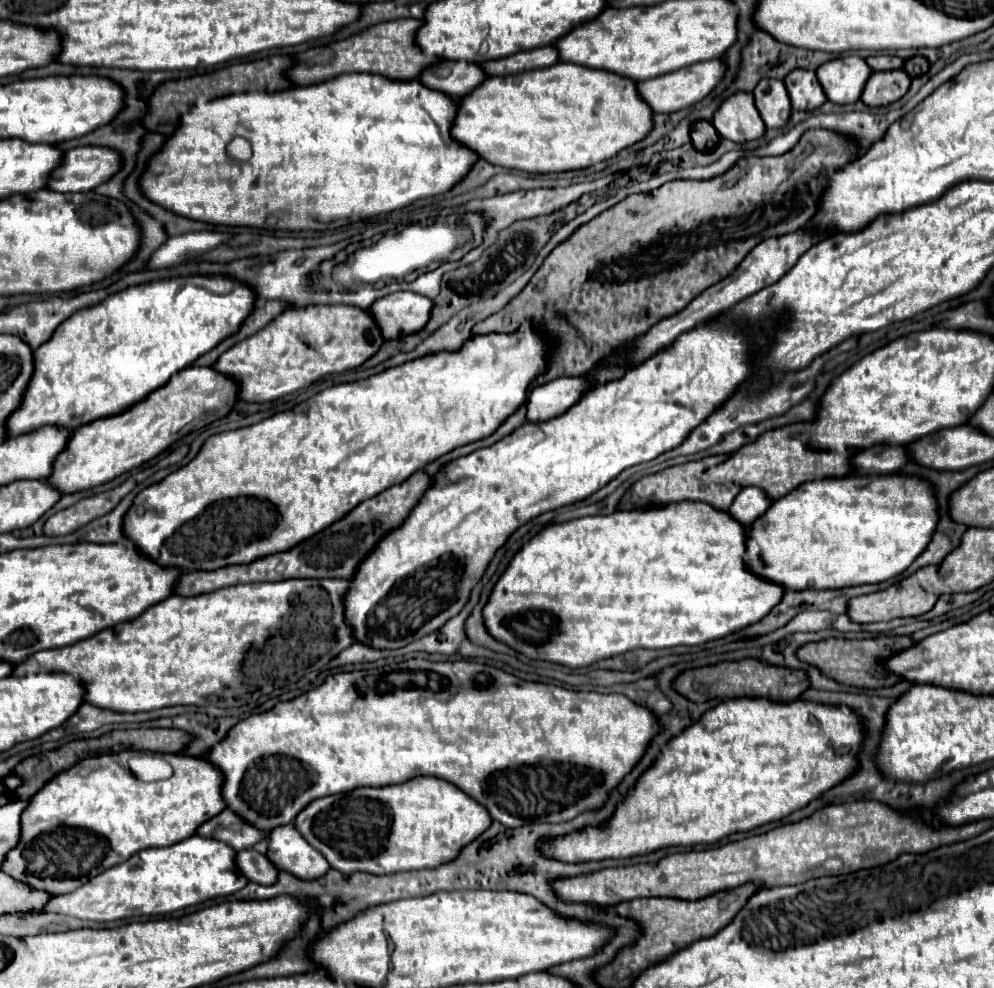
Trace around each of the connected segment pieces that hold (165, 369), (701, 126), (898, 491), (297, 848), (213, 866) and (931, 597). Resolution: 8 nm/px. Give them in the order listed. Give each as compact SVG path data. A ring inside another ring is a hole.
M194 275L128 287L88 311L78 311L54 331L48 343L42 343L34 351L34 373L22 395L20 407L6 419L6 439L32 433L46 425L76 431L96 419L126 411L132 403L138 403L144 395L168 383L176 371L186 369L192 359L198 359L204 351L220 343L220 339L232 335L252 311L252 305L254 293L248 285L228 277Z
M696 121L692 125L692 131L690 131L690 137L692 137L692 145L702 151L702 153L710 153L716 149L716 145L720 143L720 135L716 133L714 125L708 123L708 121Z
M890 473L890 475L846 475L846 477L826 477L826 479L816 479L802 483L796 491L790 495L774 501L774 505L760 517L752 527L748 529L748 547L746 547L746 563L748 569L754 571L756 575L770 579L774 583L784 585L786 589L800 591L800 589L834 589L834 587L850 587L850 585L862 585L862 583L878 583L892 579L894 575L904 573L928 547L932 541L932 535L940 523L940 513L938 513L938 497L936 489L930 481L918 477L918 475L904 475L904 473Z
M292 825L268 833L266 857L276 869L288 871L300 879L316 879L316 875L324 875L324 871L330 869L324 855L310 847Z
M192 835L176 845L144 849L128 861L92 877L88 883L66 895L54 895L40 911L14 913L16 917L34 917L40 913L60 913L88 921L118 921L142 915L168 915L206 899L228 897L248 883L234 867L234 851L214 839Z
M930 565L926 569L922 569L920 573L908 577L908 579L902 579L900 581L900 587L898 583L890 585L888 589L884 591L876 591L876 593L870 593L870 595L860 595L860 597L854 597L850 599L848 603L848 613L852 617L852 621L856 623L872 623L872 621L890 621L894 617L914 617L914 615L922 615L926 611L930 611L936 601L938 601L938 595L928 591L924 585L922 585L922 577L924 573L928 571L938 571L936 565Z

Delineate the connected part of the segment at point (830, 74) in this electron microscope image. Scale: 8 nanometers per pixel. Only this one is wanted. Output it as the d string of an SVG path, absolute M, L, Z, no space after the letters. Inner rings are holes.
M849 55L826 61L816 69L816 77L832 103L856 103L864 91L864 85L872 69L862 57Z

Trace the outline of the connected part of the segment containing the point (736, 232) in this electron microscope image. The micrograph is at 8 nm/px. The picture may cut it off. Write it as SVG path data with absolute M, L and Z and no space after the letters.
M810 129L792 151L780 157L742 159L734 169L716 179L684 183L670 181L658 187L652 195L628 195L624 201L602 211L590 223L582 225L570 239L560 243L544 259L530 283L500 313L476 323L472 335L512 333L518 327L512 325L514 315L532 317L538 327L544 327L544 331L556 337L556 355L552 355L548 371L536 379L530 389L558 377L582 377L626 341L642 335L660 319L682 311L696 295L700 295L700 291L708 289L712 283L718 283L724 275L730 275L758 243L804 227L804 223L812 217L816 199L824 191L828 173L854 157L858 157L858 149L846 137L826 129Z

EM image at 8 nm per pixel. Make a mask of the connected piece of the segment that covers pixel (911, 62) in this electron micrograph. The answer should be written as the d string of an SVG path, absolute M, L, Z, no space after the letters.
M910 57L904 63L904 71L908 71L908 75L920 75L928 71L928 61L924 57Z

